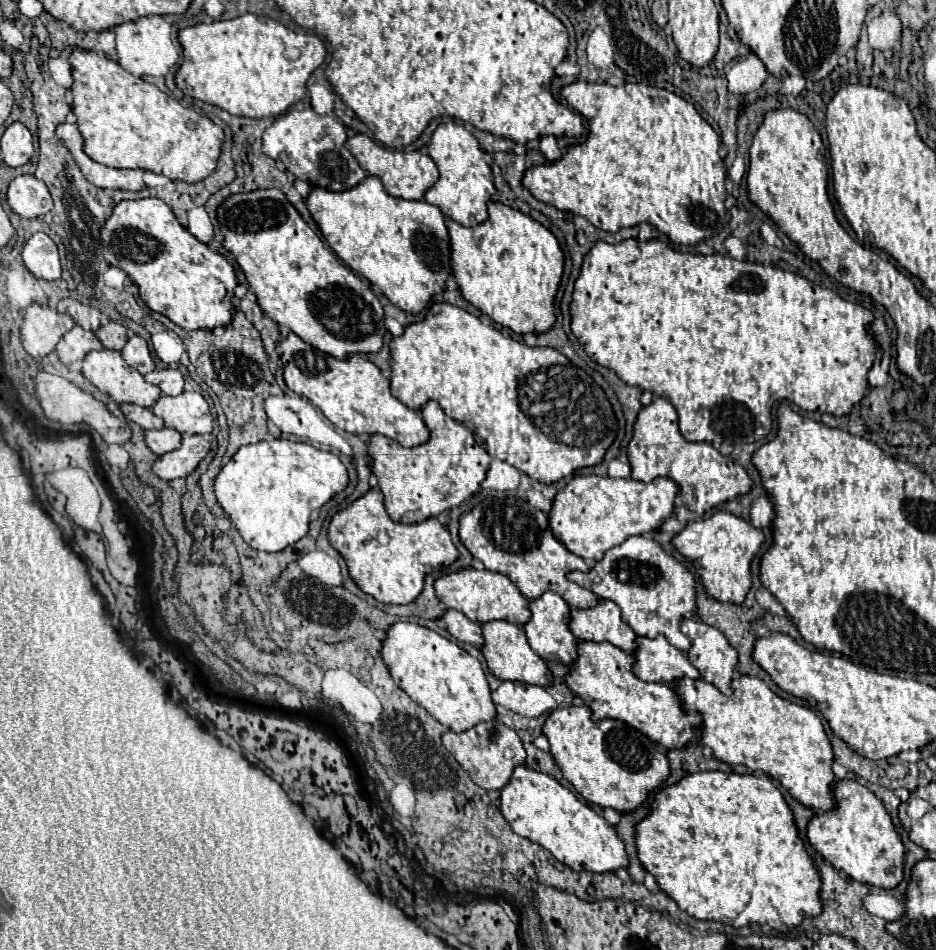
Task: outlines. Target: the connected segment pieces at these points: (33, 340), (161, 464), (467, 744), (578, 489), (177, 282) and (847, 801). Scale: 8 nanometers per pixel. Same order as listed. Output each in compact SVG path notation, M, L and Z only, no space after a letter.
M31 304L21 326L23 348L33 358L45 358L55 350L61 336L73 326L75 322L71 320L71 316L61 314L49 306Z
M183 436L181 448L159 456L153 464L153 472L167 482L175 478L187 478L209 454L209 450L211 442L205 436Z
M497 720L481 722L461 734L447 732L447 734L443 734L443 744L457 758L457 762L471 776L471 780L485 790L501 790L507 784L507 780L511 780L511 772L517 766L523 766L525 758L527 758L523 742L515 734L515 730L507 728L505 724L501 724Z
M575 476L553 500L549 512L549 526L557 540L561 540L573 554L585 562L599 562L605 552L619 546L629 536L645 536L657 532L663 522L673 516L679 486L669 478L655 478L653 482L637 482L633 478L601 478Z
M143 198L143 200L123 200L115 206L111 218L101 228L103 240L103 256L111 266L119 266L133 278L139 286L139 294L145 304L171 322L185 330L213 330L217 326L227 326L233 320L233 292L237 288L237 276L233 266L225 256L213 252L207 244L195 240L187 228L179 224L171 208L163 204L159 198Z
M839 780L833 792L837 808L815 816L807 824L807 838L811 846L851 880L893 890L903 880L903 860L907 848L901 842L887 808L871 790L855 780Z

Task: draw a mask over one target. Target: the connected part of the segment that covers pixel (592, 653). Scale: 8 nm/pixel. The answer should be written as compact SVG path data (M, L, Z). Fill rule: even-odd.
M579 642L579 660L567 676L567 686L593 710L593 720L615 718L649 736L667 750L683 750L701 734L699 712L687 712L683 698L669 686L643 682L633 672L635 656L607 642Z

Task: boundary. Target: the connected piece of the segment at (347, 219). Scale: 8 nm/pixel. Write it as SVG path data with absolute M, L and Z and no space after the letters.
M367 176L359 186L345 192L329 192L313 186L311 196L307 198L307 208L333 252L353 272L377 286L397 308L409 314L419 314L429 306L435 294L441 294L447 288L445 282L451 280L451 238L445 224L447 216L433 204L427 204L425 200L411 202L395 198L385 192L377 176Z

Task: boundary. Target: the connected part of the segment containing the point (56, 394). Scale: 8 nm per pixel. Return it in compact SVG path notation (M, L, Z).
M39 372L37 378L35 378L35 394L45 410L45 416L49 420L57 420L61 424L79 424L79 422L85 422L89 424L91 428L95 428L101 438L107 442L107 444L125 444L127 440L131 440L131 428L127 426L125 420L113 416L107 406L103 402L99 402L93 394L81 390L79 386L71 384L69 380L61 378L61 376L55 376L55 374L49 374L49 372Z

